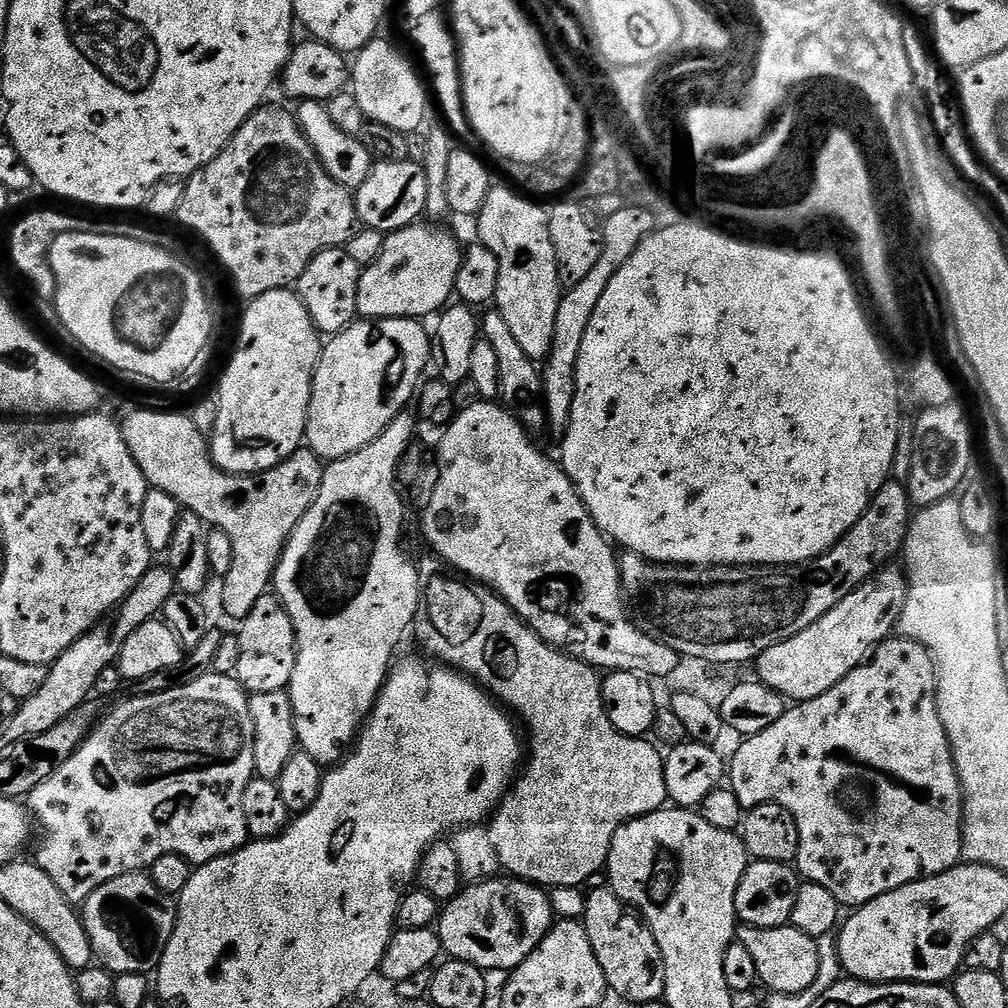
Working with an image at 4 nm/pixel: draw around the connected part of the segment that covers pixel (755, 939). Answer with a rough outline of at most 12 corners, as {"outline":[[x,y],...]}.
{"outline":[[741,927],[738,942],[769,993],[798,994],[818,978],[817,937]]}

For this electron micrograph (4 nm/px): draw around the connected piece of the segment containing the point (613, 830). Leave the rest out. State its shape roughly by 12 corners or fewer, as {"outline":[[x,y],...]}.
{"outline":[[418,564],[431,659],[524,719],[486,824],[509,877],[580,888],[669,803],[597,669]]}

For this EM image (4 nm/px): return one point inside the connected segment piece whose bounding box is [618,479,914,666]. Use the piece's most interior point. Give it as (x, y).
(724, 615)

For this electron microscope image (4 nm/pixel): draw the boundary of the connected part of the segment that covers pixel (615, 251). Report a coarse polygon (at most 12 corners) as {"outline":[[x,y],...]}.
{"outline":[[625,203],[603,221],[598,263],[561,295],[542,364],[547,431],[563,441],[578,350],[610,278],[658,227]]}

